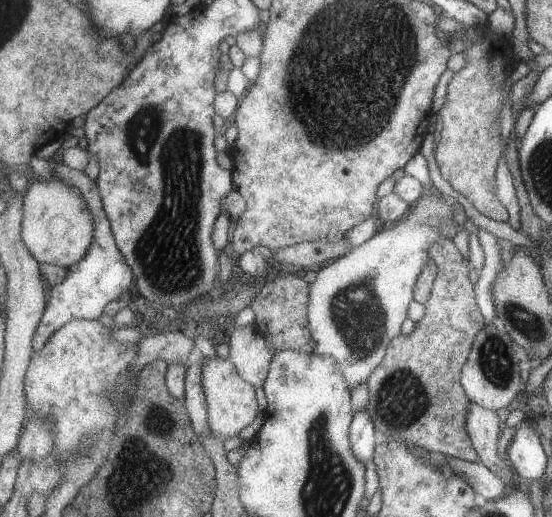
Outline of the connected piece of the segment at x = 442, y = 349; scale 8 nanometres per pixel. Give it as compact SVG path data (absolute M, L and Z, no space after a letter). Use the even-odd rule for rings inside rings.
M442 239L431 248L431 256L439 266L433 291L424 318L417 322L407 336L398 335L389 344L384 360L370 375L370 403L372 420L382 439L408 445L422 445L429 451L446 457L458 457L473 463L481 462L480 455L467 431L467 416L471 400L462 384L463 368L477 334L485 327L486 320L477 303L477 294L470 282L470 263L456 248L452 239Z

